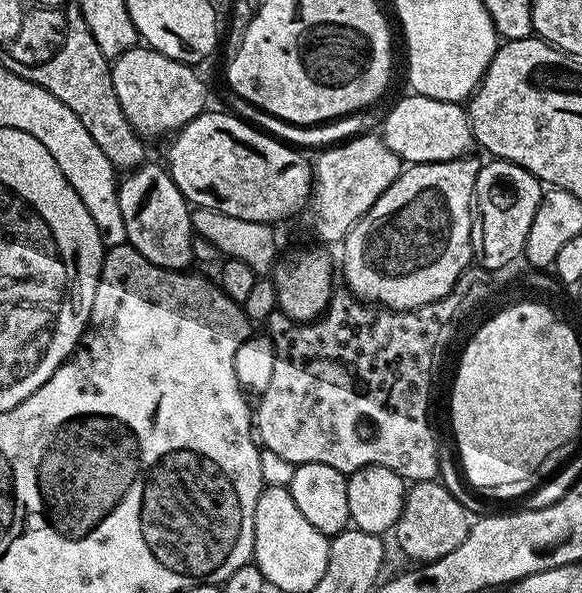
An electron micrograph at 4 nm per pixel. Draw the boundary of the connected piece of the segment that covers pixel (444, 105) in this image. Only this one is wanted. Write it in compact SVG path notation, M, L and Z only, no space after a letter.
M407 94L387 112L381 129L383 140L397 154L399 159L412 164L440 164L450 160L462 160L472 155L471 148L476 147L475 135L471 132L471 123L467 109L454 100L438 100L418 94Z

